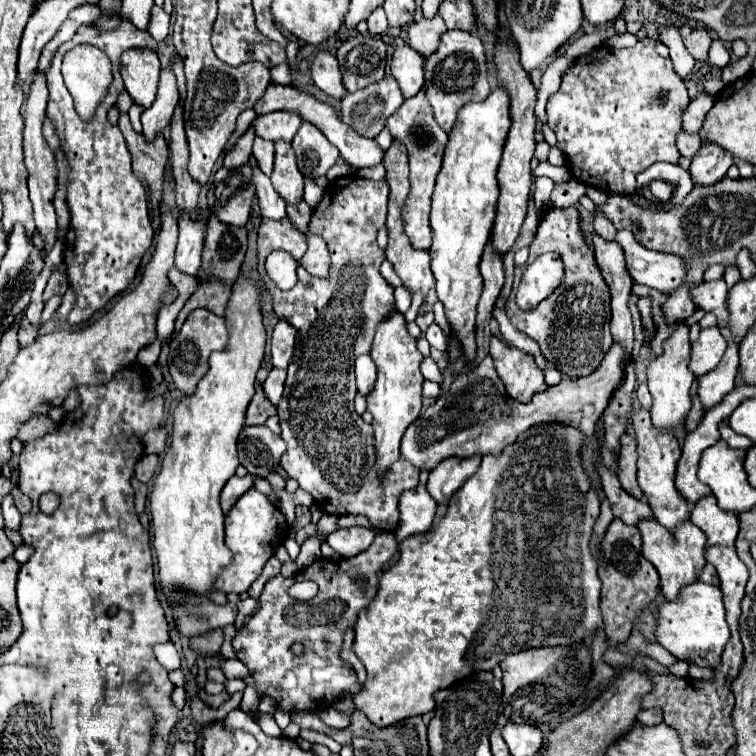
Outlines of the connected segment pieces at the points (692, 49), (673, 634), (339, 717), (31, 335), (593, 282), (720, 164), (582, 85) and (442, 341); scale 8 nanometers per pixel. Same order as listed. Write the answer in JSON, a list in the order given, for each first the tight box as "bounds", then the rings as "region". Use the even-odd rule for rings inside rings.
[{"bounds":[684,28,712,62],"region":[[[702,28],[692,30],[692,34],[684,40],[686,50],[690,52],[690,56],[694,56],[694,60],[700,60],[700,62],[708,60],[710,42],[712,42],[712,36],[706,30],[702,30]]]},{"bounds":[656,582,730,668],"region":[[[694,582],[682,590],[680,602],[664,602],[660,606],[656,638],[678,660],[696,664],[700,668],[716,668],[722,660],[724,646],[730,640],[730,626],[724,616],[720,588],[704,582]]]},{"bounds":[318,708,350,728],"region":[[[328,708],[328,710],[320,712],[318,716],[320,716],[320,720],[322,720],[324,724],[328,724],[330,728],[348,728],[348,726],[350,726],[350,716],[344,714],[344,712],[338,712],[338,710],[334,710],[334,708]]]},{"bounds":[18,318,38,346],"region":[[[26,318],[20,320],[20,328],[18,328],[18,340],[20,340],[20,346],[28,346],[28,342],[32,342],[38,334],[38,328],[34,328]]]},{"bounds":[506,206,612,380],"region":[[[576,206],[546,210],[538,224],[536,238],[530,244],[530,256],[524,266],[532,264],[544,252],[558,252],[562,256],[564,278],[560,286],[534,310],[520,310],[516,304],[516,290],[512,290],[506,304],[506,312],[512,326],[516,326],[522,334],[538,342],[542,356],[548,360],[548,364],[560,370],[562,376],[576,380],[592,374],[592,370],[600,366],[608,348],[612,346],[610,288],[602,278],[592,244],[588,244],[584,238],[580,226],[580,212],[576,210]]]},{"bounds":[690,146,732,186],"region":[[[702,146],[700,154],[692,158],[690,176],[696,186],[708,186],[720,182],[730,166],[732,166],[732,154],[720,150],[718,146]]]},{"bounds":[548,38,690,196],"region":[[[640,38],[638,44],[634,48],[622,48],[622,50],[614,50],[614,48],[608,48],[608,46],[598,46],[594,48],[592,52],[576,58],[576,62],[562,74],[562,84],[558,88],[556,94],[550,96],[548,100],[548,124],[550,128],[556,132],[558,136],[558,148],[564,152],[564,156],[568,158],[568,164],[570,164],[570,170],[572,170],[572,176],[578,178],[582,184],[586,186],[594,186],[602,192],[610,192],[610,194],[624,194],[628,196],[632,190],[636,190],[636,174],[640,170],[646,170],[648,166],[652,166],[654,162],[672,162],[672,164],[678,164],[678,158],[680,158],[680,152],[676,148],[676,136],[680,134],[682,130],[682,114],[684,110],[688,108],[690,104],[690,98],[688,98],[688,90],[684,86],[684,80],[674,74],[674,68],[672,68],[672,60],[670,58],[662,58],[658,52],[656,52],[656,42],[652,38]]]},{"bounds":[426,324,446,352],"region":[[[432,324],[428,330],[426,330],[426,340],[430,342],[432,348],[440,350],[440,352],[446,352],[446,334],[440,330],[438,324]]]}]

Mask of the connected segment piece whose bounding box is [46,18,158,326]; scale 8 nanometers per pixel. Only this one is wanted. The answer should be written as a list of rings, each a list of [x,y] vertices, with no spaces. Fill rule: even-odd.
[[[120,18],[120,24],[114,30],[102,30],[96,24],[84,24],[70,42],[62,44],[52,60],[52,66],[46,72],[50,102],[46,108],[46,116],[56,126],[56,134],[60,138],[60,148],[70,160],[70,176],[68,176],[68,208],[72,214],[70,228],[64,240],[64,264],[70,280],[70,288],[78,294],[74,310],[68,314],[68,322],[82,324],[98,310],[102,310],[110,298],[126,290],[128,282],[134,278],[144,252],[152,246],[154,230],[148,220],[146,208],[146,192],[142,182],[138,182],[132,174],[130,152],[126,140],[116,124],[108,120],[108,110],[116,106],[118,96],[124,92],[122,76],[120,76],[120,56],[130,48],[148,48],[156,50],[158,42],[144,30],[138,30],[128,18]],[[92,44],[98,46],[112,58],[114,82],[108,98],[100,104],[96,118],[92,122],[82,122],[72,106],[72,96],[64,86],[60,64],[62,56],[78,46]]]

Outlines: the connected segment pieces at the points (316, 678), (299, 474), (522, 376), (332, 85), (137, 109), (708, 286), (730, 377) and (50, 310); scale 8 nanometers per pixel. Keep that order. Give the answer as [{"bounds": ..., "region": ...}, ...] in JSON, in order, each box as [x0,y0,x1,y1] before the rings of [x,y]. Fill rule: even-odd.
[{"bounds":[232,536,398,712],"region":[[[376,536],[372,546],[354,558],[336,562],[320,558],[292,578],[274,576],[266,582],[256,614],[248,620],[248,624],[236,634],[232,642],[234,650],[238,652],[238,658],[248,666],[250,676],[256,680],[264,696],[274,698],[288,712],[320,712],[332,706],[342,696],[354,698],[364,688],[358,682],[355,670],[346,666],[342,658],[336,658],[330,652],[342,650],[346,630],[356,626],[360,610],[364,610],[376,596],[378,574],[382,572],[382,566],[394,558],[396,552],[398,546],[390,538]],[[356,576],[364,576],[368,580],[366,592],[360,592],[354,584]],[[302,580],[314,580],[320,588],[318,594],[308,602],[300,602],[288,594],[288,588],[294,582]],[[294,642],[302,642],[306,646],[304,654],[298,658],[292,658],[290,654],[290,646]],[[290,670],[298,672],[298,690],[284,688],[284,680]]]},{"bounds":[258,176,418,532],"region":[[[344,176],[330,182],[324,190],[324,198],[320,206],[312,212],[310,220],[310,232],[324,238],[328,244],[328,252],[332,258],[330,274],[326,278],[312,276],[302,264],[302,256],[308,250],[308,238],[306,234],[300,234],[288,218],[284,222],[272,222],[262,220],[258,228],[258,274],[266,282],[268,292],[274,300],[274,312],[280,320],[290,322],[296,332],[296,348],[294,356],[288,364],[288,378],[284,386],[284,398],[280,400],[278,416],[282,426],[282,438],[288,444],[288,454],[282,458],[282,468],[288,472],[290,478],[294,478],[302,490],[310,492],[314,496],[314,502],[320,510],[326,514],[364,514],[374,526],[378,526],[384,532],[394,532],[398,526],[398,498],[404,490],[412,490],[418,486],[418,470],[412,470],[404,458],[388,470],[388,478],[384,478],[384,486],[376,486],[374,482],[374,446],[372,446],[372,424],[366,424],[356,412],[354,412],[354,396],[356,396],[356,384],[354,384],[354,360],[360,354],[370,352],[370,344],[374,338],[376,322],[384,318],[388,312],[392,312],[394,306],[394,288],[382,278],[380,264],[384,262],[384,250],[376,244],[376,234],[386,222],[386,204],[388,204],[388,182],[380,180],[366,180],[358,176]],[[272,250],[284,250],[294,260],[298,260],[298,284],[282,292],[278,290],[270,278],[264,272],[264,260]]]},{"bounds":[490,336,548,402],"region":[[[494,336],[490,342],[490,356],[508,394],[518,402],[530,402],[536,392],[544,392],[548,388],[534,356],[518,350],[516,346]]]},{"bounds":[312,52,348,100],"region":[[[320,52],[316,56],[316,60],[312,64],[312,78],[314,78],[314,84],[328,96],[338,98],[338,100],[348,96],[348,90],[342,82],[342,72],[338,66],[338,60],[332,54]]]},{"bounds":[128,103,144,133],"region":[[[135,103],[131,106],[131,109],[129,109],[128,111],[132,127],[137,133],[142,133],[142,124],[140,116],[143,111],[144,111],[143,107]]]},{"bounds":[692,280,728,326],"region":[[[724,280],[702,282],[700,286],[692,288],[692,298],[698,308],[716,314],[716,318],[726,326],[728,324],[728,286]]]},{"bounds":[698,340,738,410],"region":[[[732,340],[732,342],[728,342],[720,370],[714,370],[712,374],[698,378],[698,382],[700,382],[698,396],[706,410],[712,408],[714,404],[718,404],[720,398],[724,398],[734,388],[736,370],[738,370],[738,342]]]},{"bounds":[40,296,62,324],"region":[[[54,296],[52,298],[57,298],[57,299],[50,299],[50,300],[48,300],[48,302],[45,303],[43,312],[41,315],[40,324],[44,324],[49,319],[51,319],[53,317],[55,311],[61,304],[62,299],[60,296]]]}]

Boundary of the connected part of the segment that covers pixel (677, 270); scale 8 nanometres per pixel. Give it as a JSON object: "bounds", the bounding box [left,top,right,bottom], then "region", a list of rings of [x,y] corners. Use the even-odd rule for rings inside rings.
{"bounds":[616,230,688,294],"region":[[[620,230],[616,242],[624,248],[628,272],[634,282],[660,290],[664,294],[674,292],[684,282],[688,268],[688,262],[684,258],[640,246],[630,230]]]}

